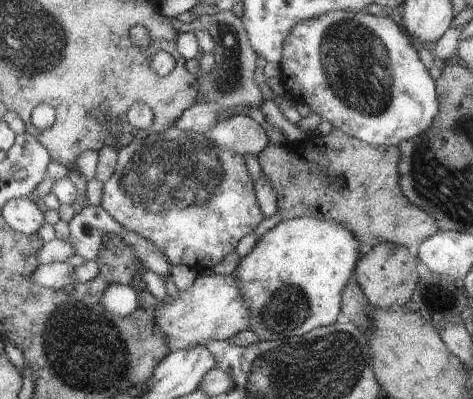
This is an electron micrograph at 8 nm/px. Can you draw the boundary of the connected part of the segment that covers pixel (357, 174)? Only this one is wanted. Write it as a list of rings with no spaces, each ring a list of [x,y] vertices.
[[[334,128],[325,136],[307,133],[304,142],[276,144],[270,142],[264,150],[257,154],[264,178],[272,186],[276,195],[280,220],[300,218],[307,214],[312,218],[332,220],[336,224],[346,226],[360,242],[361,253],[368,252],[373,243],[392,243],[414,250],[423,240],[436,234],[436,220],[426,214],[422,208],[414,206],[404,196],[398,184],[398,162],[400,150],[395,146],[368,145],[357,138],[348,136]]]

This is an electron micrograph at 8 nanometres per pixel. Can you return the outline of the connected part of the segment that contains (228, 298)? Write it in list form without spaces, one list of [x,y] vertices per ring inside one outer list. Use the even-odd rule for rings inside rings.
[[[200,270],[194,283],[187,290],[180,290],[176,297],[168,295],[164,301],[156,300],[156,304],[158,304],[158,308],[155,310],[154,322],[160,332],[164,334],[170,353],[177,350],[188,350],[190,346],[198,346],[198,344],[206,346],[208,342],[226,341],[235,334],[248,331],[248,326],[250,326],[250,306],[242,298],[236,278],[231,274],[217,275]]]

